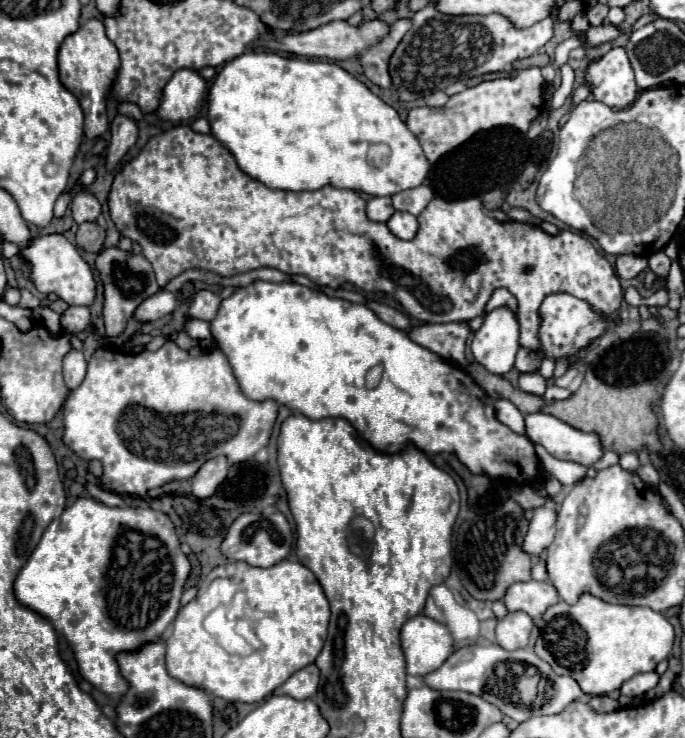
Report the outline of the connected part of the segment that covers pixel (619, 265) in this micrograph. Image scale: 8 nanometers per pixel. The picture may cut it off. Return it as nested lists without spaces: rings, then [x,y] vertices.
[[[626,254],[616,260],[616,272],[620,274],[620,278],[636,278],[644,270],[648,270],[648,260],[644,256]]]

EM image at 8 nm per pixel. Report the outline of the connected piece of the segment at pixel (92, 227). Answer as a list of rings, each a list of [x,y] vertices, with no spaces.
[[[84,222],[80,228],[78,228],[78,234],[76,234],[76,244],[86,250],[86,252],[100,252],[102,246],[104,246],[104,240],[106,240],[106,232],[102,226],[98,226],[96,222]]]

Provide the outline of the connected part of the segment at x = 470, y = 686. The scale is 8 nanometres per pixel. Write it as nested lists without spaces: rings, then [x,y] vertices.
[[[472,644],[472,646],[464,646],[464,648],[454,650],[454,652],[448,656],[448,660],[446,660],[438,670],[434,670],[434,672],[430,672],[430,674],[424,676],[424,682],[426,682],[430,688],[434,688],[434,690],[462,690],[462,692],[470,692],[470,694],[482,696],[482,698],[488,700],[490,704],[498,706],[498,708],[500,708],[506,716],[510,716],[512,720],[524,722],[524,720],[528,720],[530,716],[534,716],[536,710],[518,708],[518,706],[510,704],[510,702],[504,702],[502,698],[494,696],[492,692],[484,690],[484,686],[486,686],[490,674],[494,672],[494,666],[496,666],[498,662],[506,662],[506,660],[518,660],[518,662],[536,666],[536,668],[540,670],[540,674],[554,674],[552,668],[550,668],[550,664],[544,662],[544,660],[540,660],[532,650],[526,650],[526,648],[522,648],[522,650],[504,650],[504,648],[498,646],[498,644],[488,644],[488,646],[484,646],[484,644]]]

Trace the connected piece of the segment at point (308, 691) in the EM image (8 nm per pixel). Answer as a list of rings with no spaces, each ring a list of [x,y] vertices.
[[[310,664],[310,666],[298,670],[296,674],[292,674],[282,684],[282,690],[286,696],[298,698],[298,700],[312,698],[316,694],[316,688],[318,688],[318,678],[320,678],[320,670],[316,668],[316,664]]]

